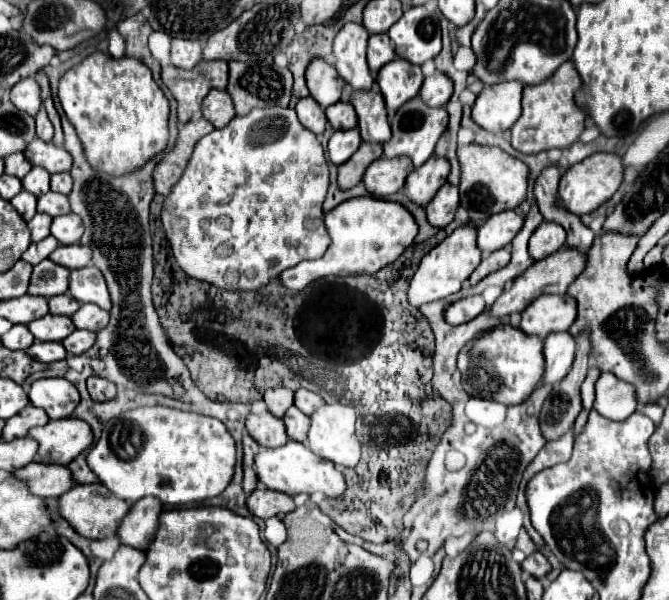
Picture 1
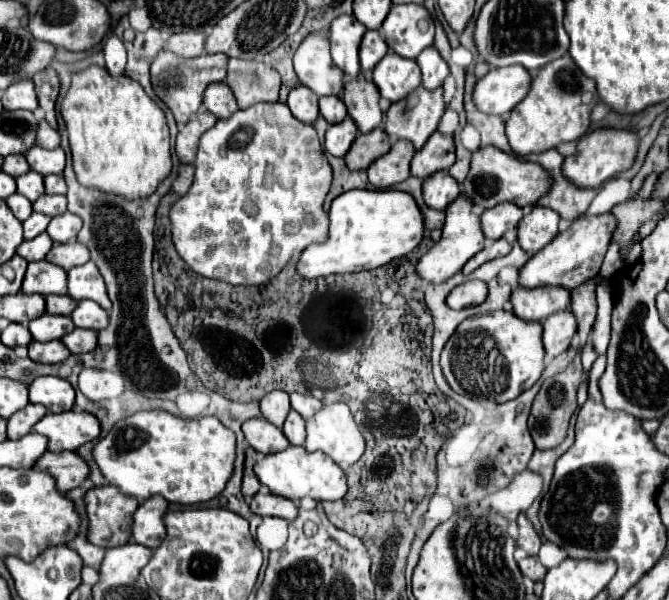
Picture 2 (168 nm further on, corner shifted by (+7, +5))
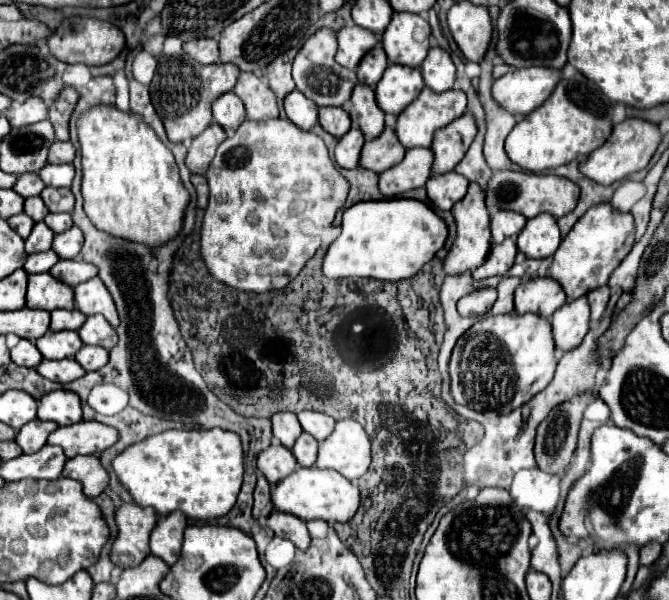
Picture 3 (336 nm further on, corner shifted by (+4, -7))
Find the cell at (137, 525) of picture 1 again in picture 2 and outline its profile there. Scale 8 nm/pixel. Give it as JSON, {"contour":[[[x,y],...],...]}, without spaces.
{"contour":[[[151,496],[143,504],[139,504],[131,524],[131,540],[155,550],[165,538],[165,512],[167,500],[163,496]]]}

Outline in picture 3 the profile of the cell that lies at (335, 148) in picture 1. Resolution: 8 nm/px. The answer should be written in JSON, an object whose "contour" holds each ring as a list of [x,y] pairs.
{"contour":[[[352,128],[350,132],[346,132],[338,140],[338,146],[336,146],[336,152],[334,152],[336,164],[340,168],[356,168],[358,162],[360,162],[360,150],[364,146],[364,140],[366,138],[358,128]]]}

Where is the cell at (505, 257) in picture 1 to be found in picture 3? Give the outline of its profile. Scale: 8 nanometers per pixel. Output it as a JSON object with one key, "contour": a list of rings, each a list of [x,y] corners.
{"contour":[[[508,238],[500,244],[494,244],[488,258],[486,258],[486,262],[482,266],[478,266],[476,270],[472,270],[472,276],[476,280],[482,280],[482,278],[488,278],[488,276],[506,274],[514,264],[516,252],[518,252],[518,248],[516,248],[516,242],[512,238]]]}

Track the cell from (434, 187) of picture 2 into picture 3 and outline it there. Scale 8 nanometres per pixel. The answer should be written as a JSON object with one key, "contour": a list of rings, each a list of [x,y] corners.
{"contour":[[[448,172],[444,176],[430,176],[426,182],[430,202],[440,210],[450,210],[468,190],[468,180],[458,172]]]}

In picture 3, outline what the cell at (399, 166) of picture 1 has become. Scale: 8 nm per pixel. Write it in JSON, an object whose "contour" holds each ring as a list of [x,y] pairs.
{"contour":[[[412,148],[406,152],[404,160],[380,174],[380,192],[388,198],[402,196],[408,190],[420,188],[432,176],[432,150]]]}

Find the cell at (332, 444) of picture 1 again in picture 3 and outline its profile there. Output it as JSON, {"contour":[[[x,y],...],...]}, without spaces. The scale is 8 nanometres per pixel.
{"contour":[[[338,420],[330,438],[320,442],[318,468],[340,472],[348,480],[358,480],[370,468],[370,438],[356,420]]]}

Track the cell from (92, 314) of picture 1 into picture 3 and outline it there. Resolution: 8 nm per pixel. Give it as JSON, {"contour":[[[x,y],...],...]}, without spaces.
{"contour":[[[96,314],[96,316],[90,316],[84,326],[78,330],[80,338],[84,344],[92,344],[92,346],[102,346],[106,350],[112,350],[118,342],[118,334],[116,330],[106,322],[104,316]]]}

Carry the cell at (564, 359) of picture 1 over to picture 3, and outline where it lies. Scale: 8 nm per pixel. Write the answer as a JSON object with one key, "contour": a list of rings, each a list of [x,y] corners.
{"contour":[[[588,298],[568,300],[564,308],[558,308],[552,316],[552,330],[556,346],[566,352],[582,342],[590,328],[590,312],[588,312]]]}

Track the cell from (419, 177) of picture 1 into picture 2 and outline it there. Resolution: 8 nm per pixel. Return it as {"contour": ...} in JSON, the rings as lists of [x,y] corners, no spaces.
{"contour":[[[435,132],[425,148],[421,148],[413,162],[411,162],[411,176],[415,178],[429,178],[435,172],[449,170],[451,164],[455,162],[455,146],[451,138],[441,136]]]}

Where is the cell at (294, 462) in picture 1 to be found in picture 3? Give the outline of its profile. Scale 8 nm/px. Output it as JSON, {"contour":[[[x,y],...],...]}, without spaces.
{"contour":[[[312,466],[312,468],[298,468],[294,474],[278,482],[272,488],[272,502],[282,512],[294,514],[304,522],[324,520],[328,524],[334,524],[334,522],[348,522],[356,514],[360,506],[360,490],[338,472],[320,470]]]}

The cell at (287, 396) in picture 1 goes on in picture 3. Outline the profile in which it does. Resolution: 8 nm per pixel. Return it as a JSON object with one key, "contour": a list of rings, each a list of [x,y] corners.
{"contour":[[[278,412],[278,414],[274,414],[272,416],[272,428],[274,428],[276,440],[284,448],[292,448],[296,438],[302,434],[302,426],[300,426],[296,414],[292,414],[292,412]]]}

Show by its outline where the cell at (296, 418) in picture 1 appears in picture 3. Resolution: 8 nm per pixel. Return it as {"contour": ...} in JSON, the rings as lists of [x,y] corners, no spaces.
{"contour":[[[304,432],[304,434],[296,440],[296,444],[294,444],[294,448],[292,448],[292,454],[296,456],[296,460],[298,460],[300,466],[306,466],[306,468],[308,468],[308,466],[314,466],[316,456],[318,456],[318,442]]]}

